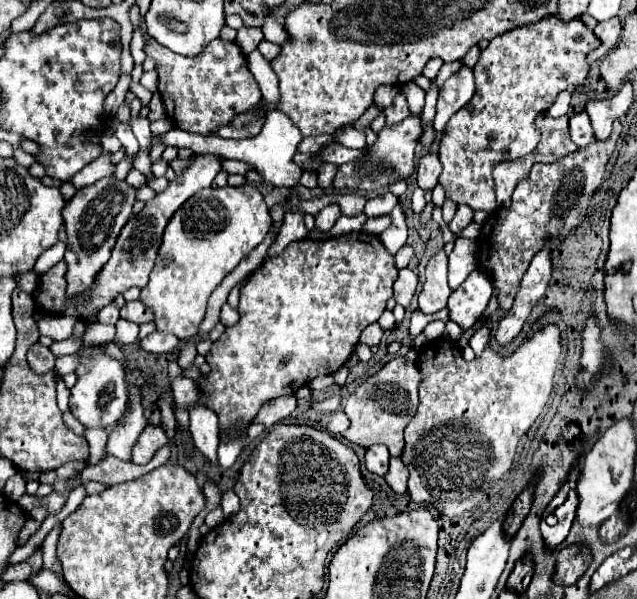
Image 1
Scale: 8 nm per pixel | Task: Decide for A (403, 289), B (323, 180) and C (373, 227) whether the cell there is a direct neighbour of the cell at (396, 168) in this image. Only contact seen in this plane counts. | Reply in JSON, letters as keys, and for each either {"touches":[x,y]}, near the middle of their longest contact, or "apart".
{"A":"apart","B":{"touches":[334,177]},"C":"apart"}

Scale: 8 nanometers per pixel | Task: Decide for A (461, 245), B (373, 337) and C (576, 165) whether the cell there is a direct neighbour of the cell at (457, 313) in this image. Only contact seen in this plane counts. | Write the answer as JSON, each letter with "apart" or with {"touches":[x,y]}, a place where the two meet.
{"A":{"touches":[464,280]},"B":"apart","C":{"touches":[487,278]}}

